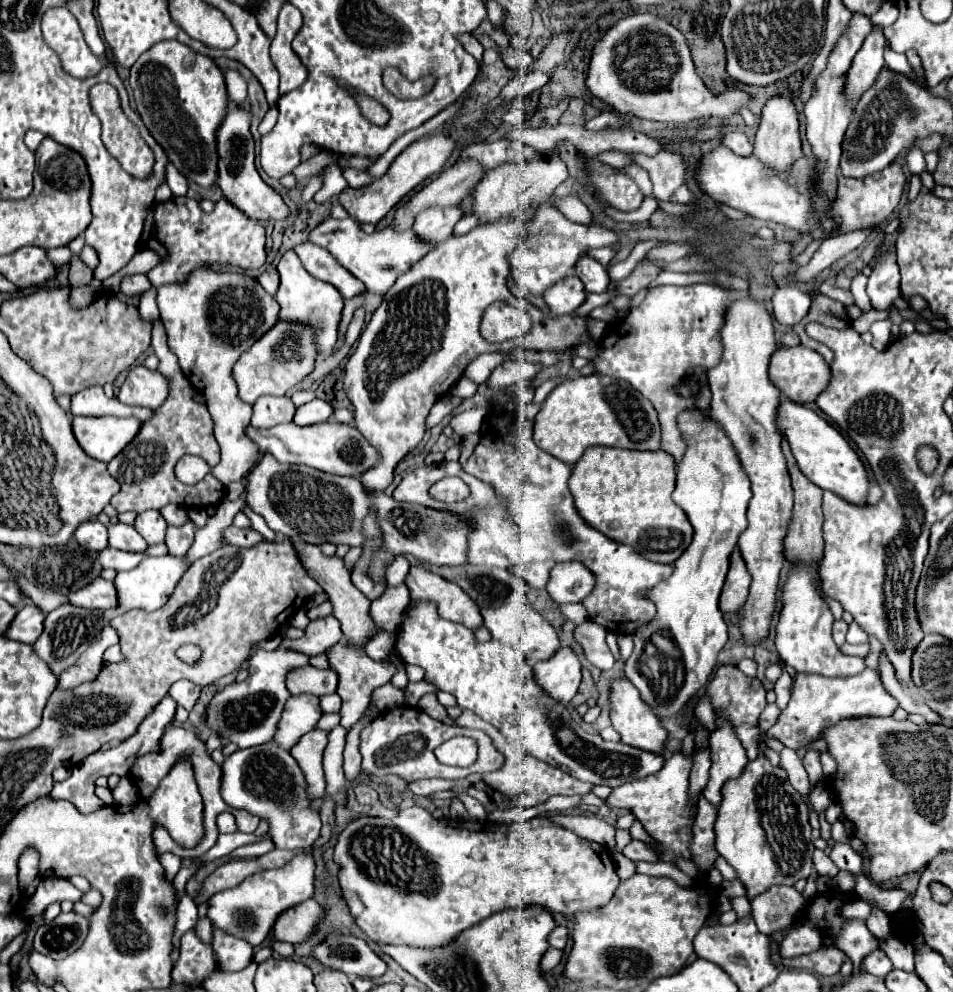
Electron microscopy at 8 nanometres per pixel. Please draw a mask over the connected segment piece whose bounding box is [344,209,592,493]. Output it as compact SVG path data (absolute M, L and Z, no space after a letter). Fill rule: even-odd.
M534 209L528 219L512 219L512 223L482 223L474 227L468 235L452 237L440 243L432 253L428 253L416 267L400 275L400 279L384 295L382 305L374 311L372 321L362 331L356 351L346 361L344 391L356 407L356 427L366 437L366 441L380 453L380 461L362 473L360 481L368 493L386 491L394 479L394 467L410 451L418 447L424 437L424 419L432 405L450 391L450 387L462 377L464 369L482 353L488 351L512 351L512 349L564 349L580 343L590 343L588 333L590 317L546 317L538 307L530 303L520 303L508 289L508 255L520 239L528 237L528 223L532 221ZM494 301L506 301L516 307L524 307L532 317L532 329L516 339L504 343L486 343L478 331L484 309Z

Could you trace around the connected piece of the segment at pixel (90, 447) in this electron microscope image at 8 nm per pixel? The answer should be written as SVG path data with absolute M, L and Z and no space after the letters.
M74 417L72 431L86 455L108 463L128 445L140 425L134 417Z

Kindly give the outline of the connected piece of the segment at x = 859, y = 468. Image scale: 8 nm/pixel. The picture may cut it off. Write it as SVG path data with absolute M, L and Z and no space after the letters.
M782 401L776 413L776 423L780 423L780 435L788 439L792 455L800 467L800 471L820 489L828 489L838 497L846 499L854 505L864 505L864 497L868 493L868 477L862 461L850 443L816 411L806 405L798 405L794 401Z

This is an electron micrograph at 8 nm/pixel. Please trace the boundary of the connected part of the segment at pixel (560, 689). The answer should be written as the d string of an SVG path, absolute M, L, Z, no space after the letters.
M558 649L552 659L536 663L532 669L536 683L540 683L540 687L544 687L544 693L552 695L552 699L568 703L576 695L582 667L572 649Z

